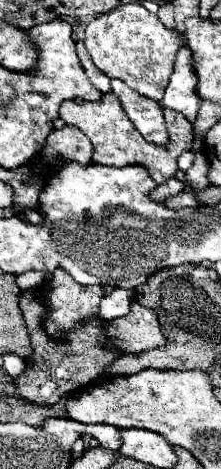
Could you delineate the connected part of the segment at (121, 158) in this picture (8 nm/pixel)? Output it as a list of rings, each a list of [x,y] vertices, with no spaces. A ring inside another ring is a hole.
[[[105,93],[101,97],[101,101],[93,103],[93,101],[83,101],[83,103],[75,103],[75,101],[65,101],[59,109],[61,119],[67,125],[75,125],[79,127],[89,141],[93,143],[93,163],[99,165],[115,165],[115,167],[125,167],[125,165],[143,165],[149,175],[153,177],[153,181],[163,183],[158,185],[151,193],[149,199],[151,201],[163,201],[171,195],[177,195],[184,190],[185,184],[175,178],[170,178],[177,173],[177,159],[179,155],[191,145],[193,141],[193,125],[179,113],[173,109],[165,109],[165,125],[167,125],[167,133],[169,133],[169,141],[167,145],[151,145],[149,141],[145,141],[141,137],[141,133],[133,127],[133,123],[129,121],[129,117],[123,113],[123,107],[119,103],[119,99],[115,97],[115,93]]]

